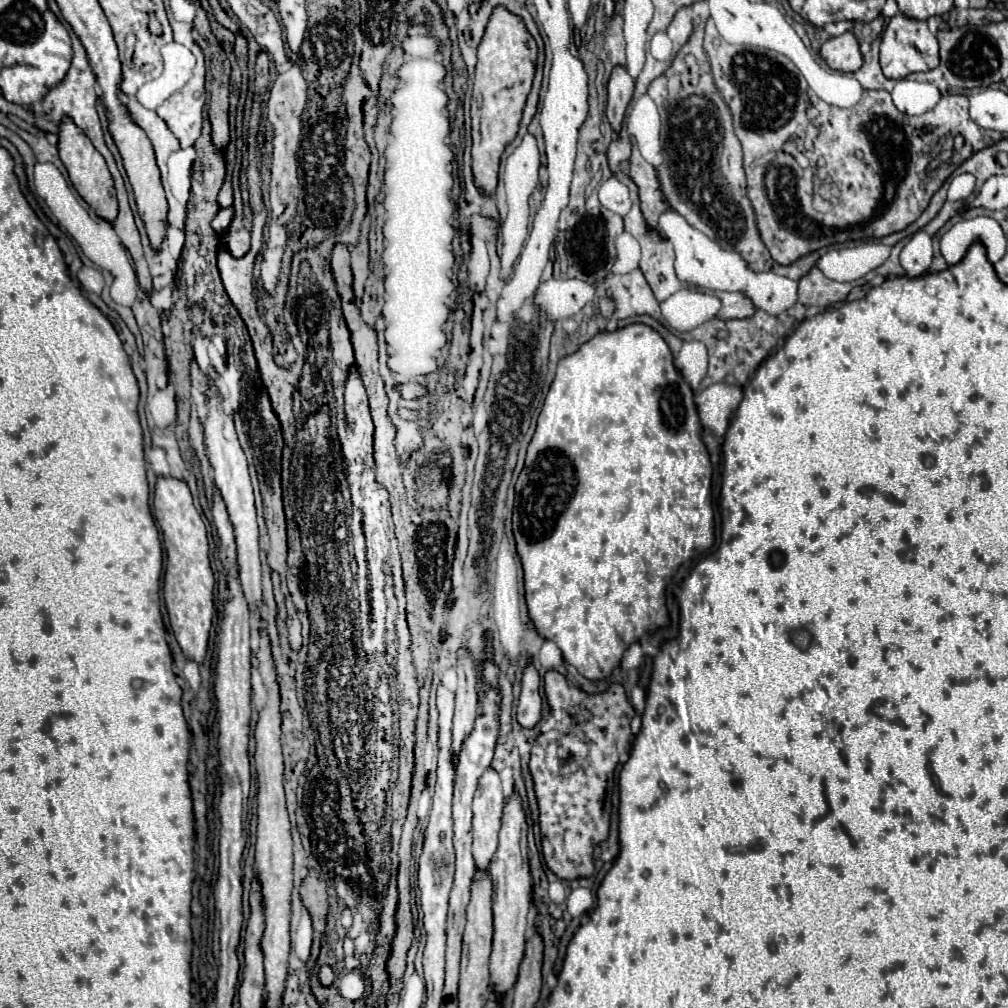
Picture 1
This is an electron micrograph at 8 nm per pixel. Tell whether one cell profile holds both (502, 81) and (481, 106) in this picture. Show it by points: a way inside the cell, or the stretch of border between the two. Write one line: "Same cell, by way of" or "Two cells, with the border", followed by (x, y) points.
Same cell, by way of (487, 98)

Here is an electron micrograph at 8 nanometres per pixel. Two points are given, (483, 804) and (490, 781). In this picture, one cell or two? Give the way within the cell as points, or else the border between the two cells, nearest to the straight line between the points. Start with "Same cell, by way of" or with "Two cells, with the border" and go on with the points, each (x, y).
Same cell, by way of (489, 793)

